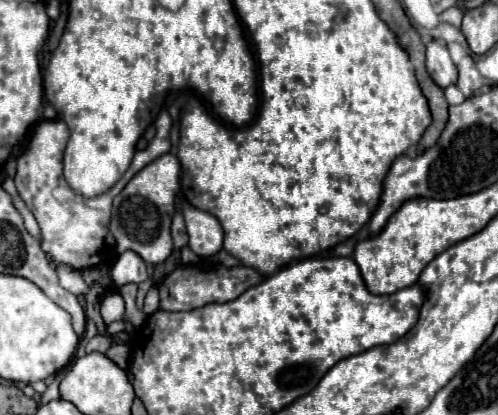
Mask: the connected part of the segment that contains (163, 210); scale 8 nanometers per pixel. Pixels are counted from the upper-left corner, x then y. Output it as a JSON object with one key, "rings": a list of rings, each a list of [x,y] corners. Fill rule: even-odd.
{"rings":[[[164,154],[146,168],[142,168],[126,188],[114,198],[110,232],[116,238],[118,252],[134,250],[142,256],[144,262],[164,262],[172,252],[170,222],[176,210],[174,200],[180,190],[180,162],[174,154]]]}

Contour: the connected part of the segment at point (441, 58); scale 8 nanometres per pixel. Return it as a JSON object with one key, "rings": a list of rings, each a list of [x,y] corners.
{"rings":[[[430,40],[426,44],[426,68],[440,88],[446,88],[458,80],[458,70],[450,58],[448,46],[440,40]]]}

